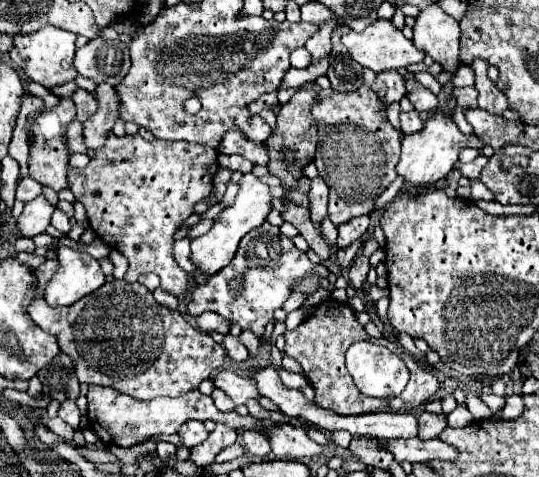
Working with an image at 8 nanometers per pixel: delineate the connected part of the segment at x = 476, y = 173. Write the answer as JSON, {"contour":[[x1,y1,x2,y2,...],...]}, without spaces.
{"contour":[[478,155,472,163,466,163,466,165,462,165,462,169,460,169,460,173,464,175,464,177,468,177,468,179,478,179,480,177,480,171,482,171,482,167,488,163,488,157,484,157,484,155]]}

